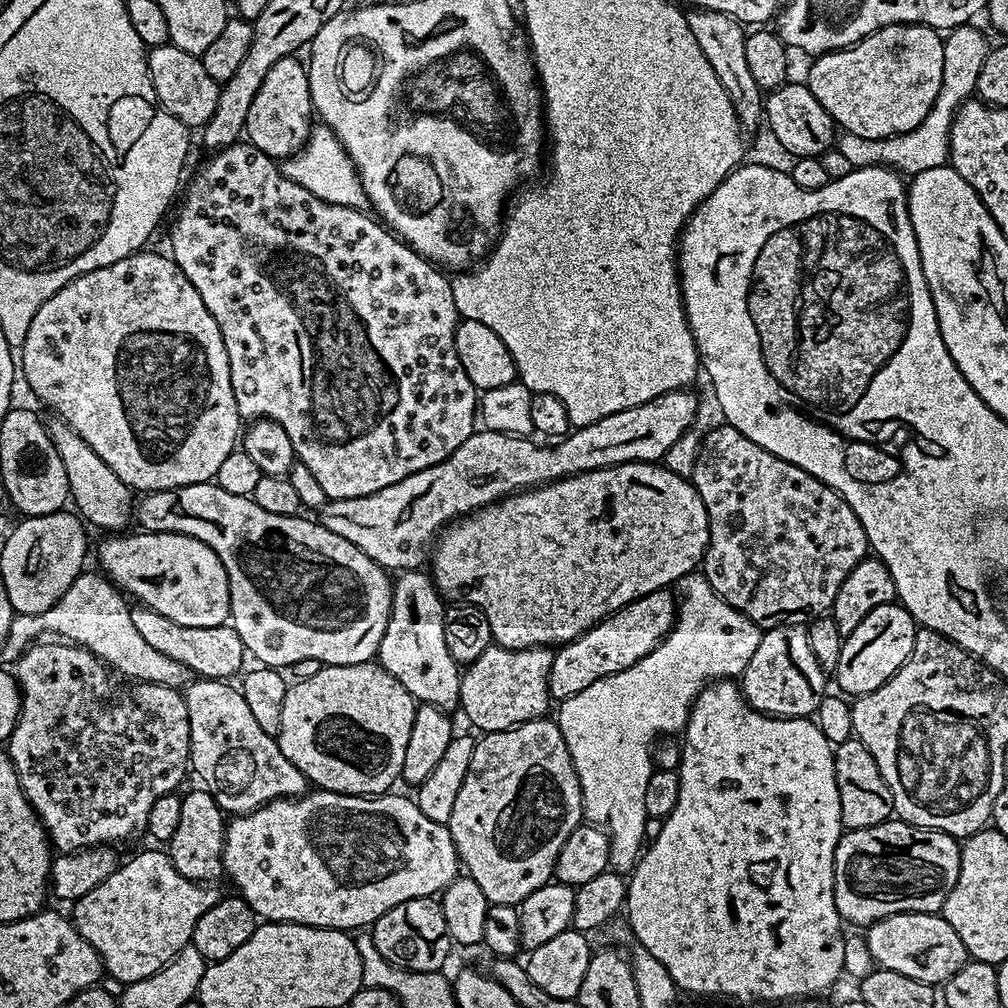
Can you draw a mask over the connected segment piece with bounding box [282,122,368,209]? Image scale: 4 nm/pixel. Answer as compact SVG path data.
M323 122L313 127L308 141L293 156L287 157L282 167L285 176L298 182L298 186L310 190L310 194L322 198L322 202L358 209L363 209L368 204L368 195L364 193L356 165L348 157L348 152L342 146L340 139Z

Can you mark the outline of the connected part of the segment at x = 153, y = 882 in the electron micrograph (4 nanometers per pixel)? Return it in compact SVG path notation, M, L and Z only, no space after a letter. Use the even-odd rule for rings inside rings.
M167 851L140 852L129 860L125 859L116 872L106 878L106 882L94 886L90 894L75 901L71 905L70 919L78 934L82 934L82 938L86 938L86 942L90 942L90 946L94 946L100 955L104 972L127 986L142 978L150 978L150 974L162 970L162 966L170 963L182 949L189 947L194 926L198 926L198 918L202 918L202 914L206 914L206 910L210 910L210 906L217 904L221 898L222 892L216 886L178 874Z

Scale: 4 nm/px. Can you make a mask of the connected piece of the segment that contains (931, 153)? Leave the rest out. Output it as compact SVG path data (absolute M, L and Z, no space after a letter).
M971 23L960 24L951 29L943 37L942 46L942 86L938 86L938 98L934 98L934 106L914 130L906 134L898 134L890 138L862 138L858 134L841 131L835 141L834 148L841 152L843 157L854 168L865 168L871 164L882 164L895 168L901 174L914 177L922 170L934 170L934 166L949 163L948 151L950 150L950 130L958 109L967 100L973 99L976 92L978 76L982 71L982 64L990 51L990 43L979 32L972 28Z

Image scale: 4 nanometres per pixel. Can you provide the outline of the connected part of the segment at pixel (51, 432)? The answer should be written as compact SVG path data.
M49 419L46 424L48 436L54 442L58 454L62 458L62 466L66 466L68 479L68 494L75 511L93 528L105 528L105 533L120 534L125 531L134 520L134 492L128 485L90 450L88 443L75 432L64 420Z

